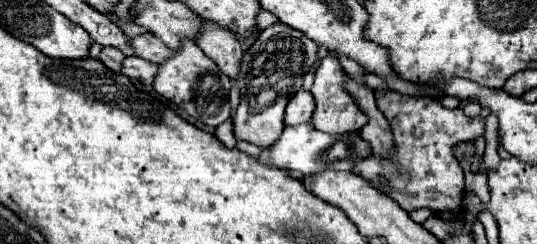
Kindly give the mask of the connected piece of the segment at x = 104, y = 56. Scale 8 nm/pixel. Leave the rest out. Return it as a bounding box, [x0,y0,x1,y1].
[99,46,123,72]

